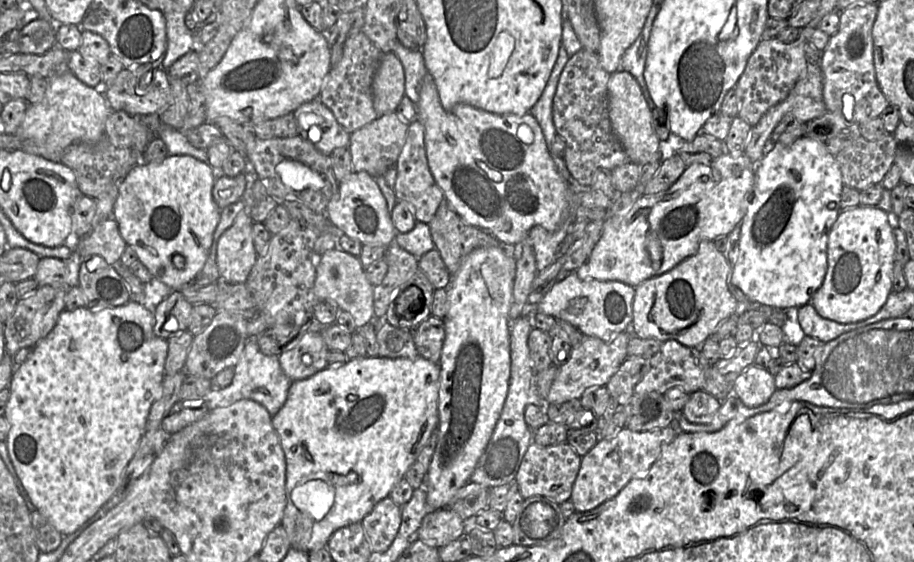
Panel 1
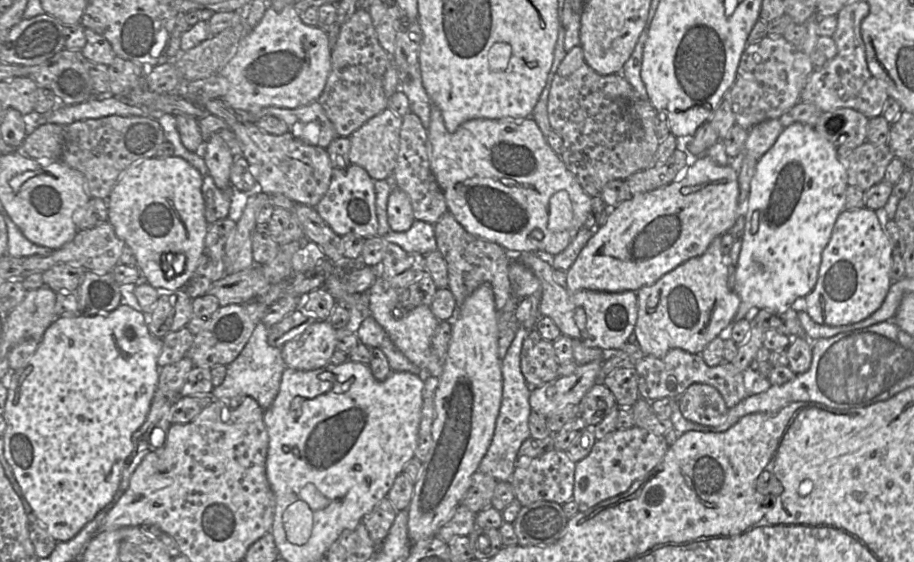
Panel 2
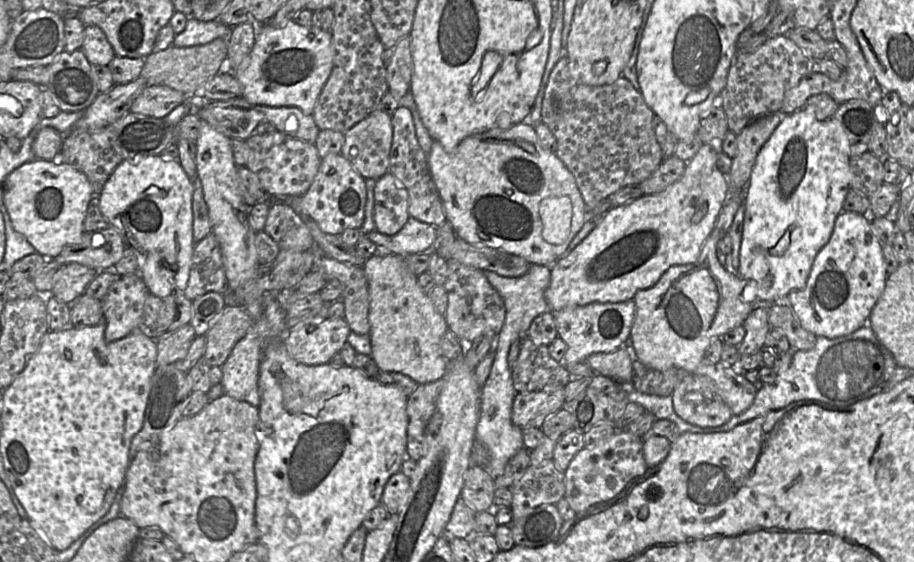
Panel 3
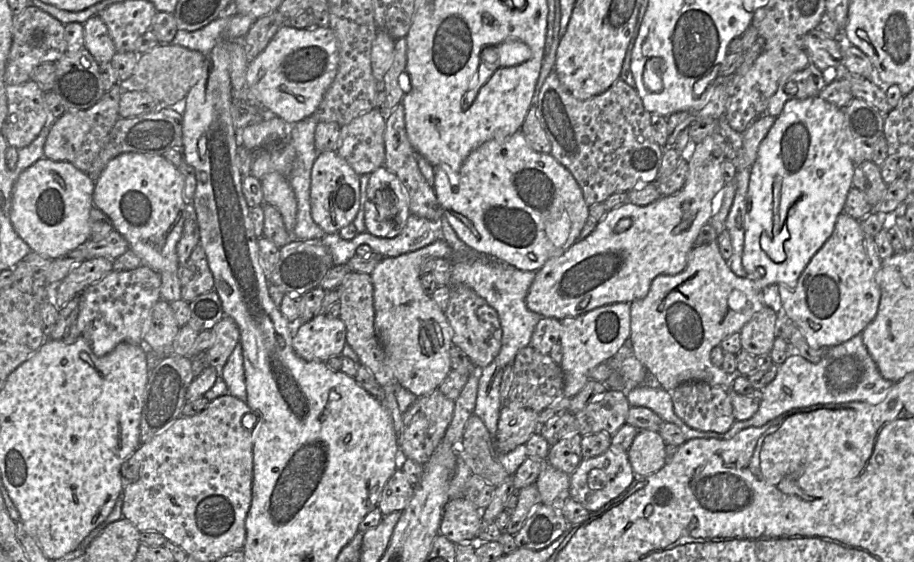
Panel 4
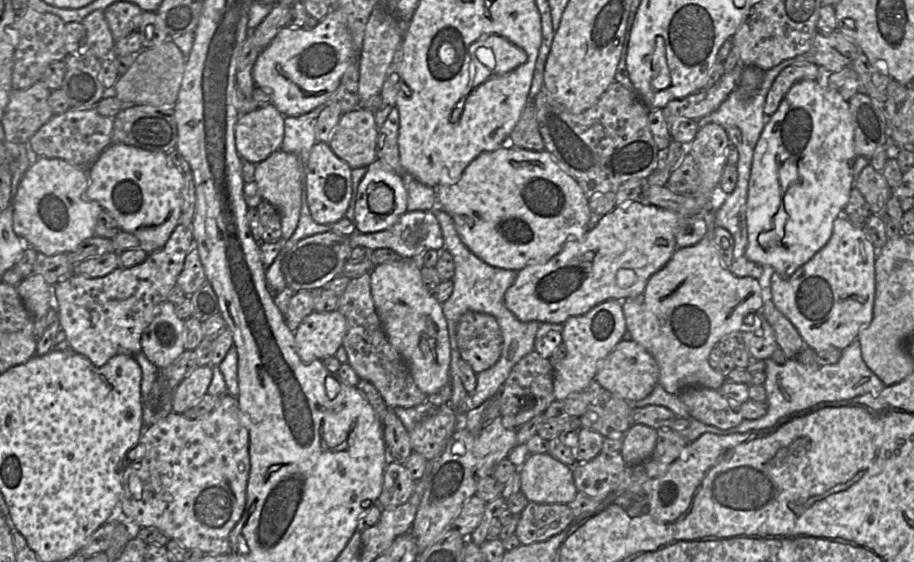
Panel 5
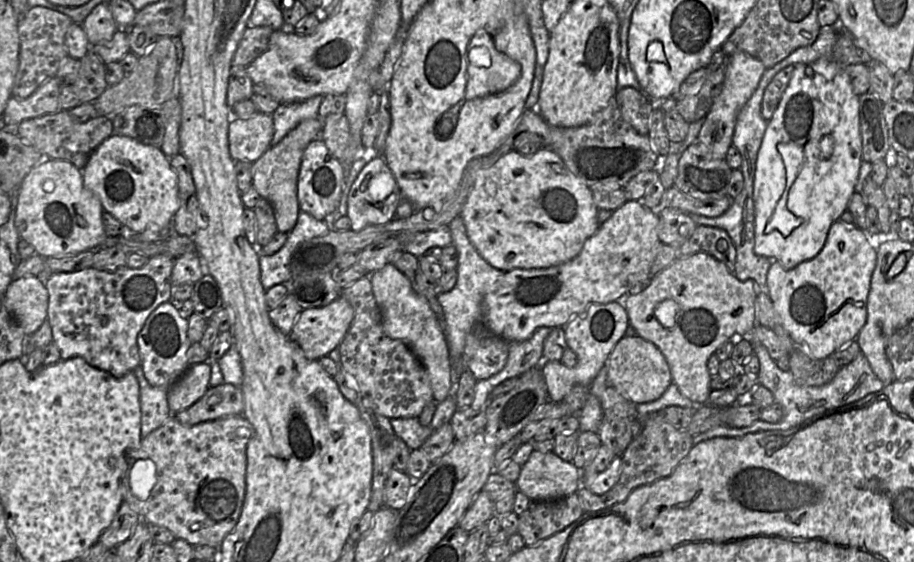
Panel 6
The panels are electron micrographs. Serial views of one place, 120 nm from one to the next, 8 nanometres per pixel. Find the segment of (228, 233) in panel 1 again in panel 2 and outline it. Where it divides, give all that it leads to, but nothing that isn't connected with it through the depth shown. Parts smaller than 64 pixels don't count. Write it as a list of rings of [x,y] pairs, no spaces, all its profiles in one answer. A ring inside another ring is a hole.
[[[255,192],[246,203],[242,216],[236,222],[225,244],[224,265],[226,274],[240,272],[255,263],[252,254],[252,233],[256,217],[262,205],[270,203],[274,207],[291,209],[297,202],[282,194]]]

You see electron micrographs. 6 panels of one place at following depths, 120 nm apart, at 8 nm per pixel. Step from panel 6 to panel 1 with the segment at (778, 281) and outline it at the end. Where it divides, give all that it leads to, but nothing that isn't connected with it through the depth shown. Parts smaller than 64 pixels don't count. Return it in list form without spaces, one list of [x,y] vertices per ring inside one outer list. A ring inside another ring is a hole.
[[[858,205],[839,212],[828,237],[825,277],[809,302],[822,318],[849,324],[865,320],[882,308],[892,292],[895,227],[894,214],[877,206]]]

